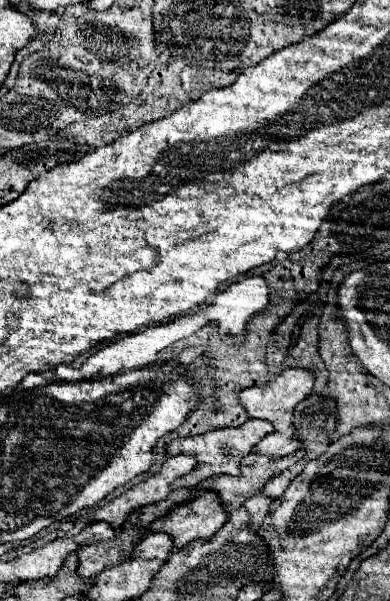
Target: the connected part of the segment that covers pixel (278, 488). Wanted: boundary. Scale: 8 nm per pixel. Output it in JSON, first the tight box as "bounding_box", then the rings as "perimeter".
{"bounding_box":[264,468,296,500],"perimeter":[[[290,468],[290,470],[286,470],[284,474],[280,474],[280,476],[276,476],[276,478],[272,478],[270,482],[266,482],[264,484],[264,494],[270,494],[274,500],[276,498],[280,498],[284,492],[286,492],[286,488],[288,488],[288,484],[294,480],[294,476],[296,476],[296,468]]]}

